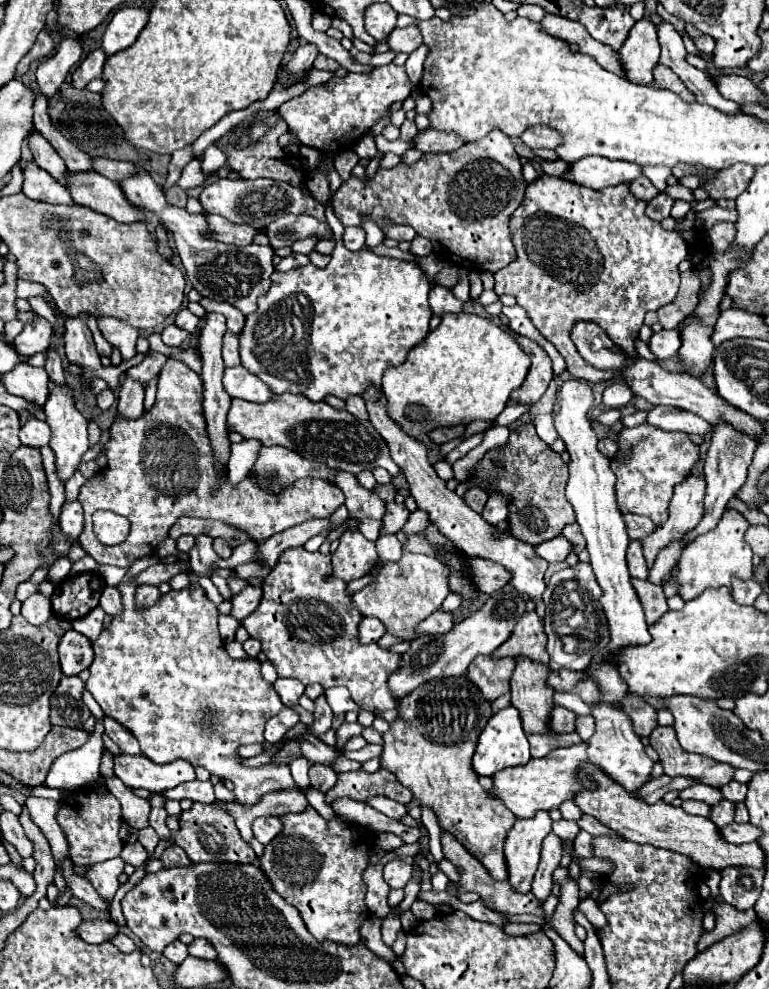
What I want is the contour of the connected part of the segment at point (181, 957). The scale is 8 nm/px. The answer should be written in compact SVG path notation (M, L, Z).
M173 941L169 943L165 949L163 949L163 955L175 963L175 965L181 965L185 959L187 959L187 945L183 945L181 941Z

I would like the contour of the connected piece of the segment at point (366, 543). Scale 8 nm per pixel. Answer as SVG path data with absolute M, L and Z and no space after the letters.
M345 531L339 539L339 549L333 553L333 573L349 583L367 575L375 561L375 543L365 539L359 531Z

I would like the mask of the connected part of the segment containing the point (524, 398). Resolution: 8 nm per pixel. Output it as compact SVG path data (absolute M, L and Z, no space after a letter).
M515 335L515 341L531 357L531 367L527 371L523 385L519 389L515 389L515 393L511 393L511 399L519 401L519 403L535 403L535 401L539 401L539 397L545 393L549 381L553 379L551 359L539 343L535 343L527 337L521 337L521 335Z

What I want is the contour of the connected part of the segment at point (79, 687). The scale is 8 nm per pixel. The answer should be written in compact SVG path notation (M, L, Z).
M63 677L61 683L57 685L53 697L51 697L51 723L53 725L63 725L63 727L73 727L73 729L81 729L83 723L91 717L91 711L87 709L87 705L83 703L81 695L83 695L83 687L85 683L79 677Z

